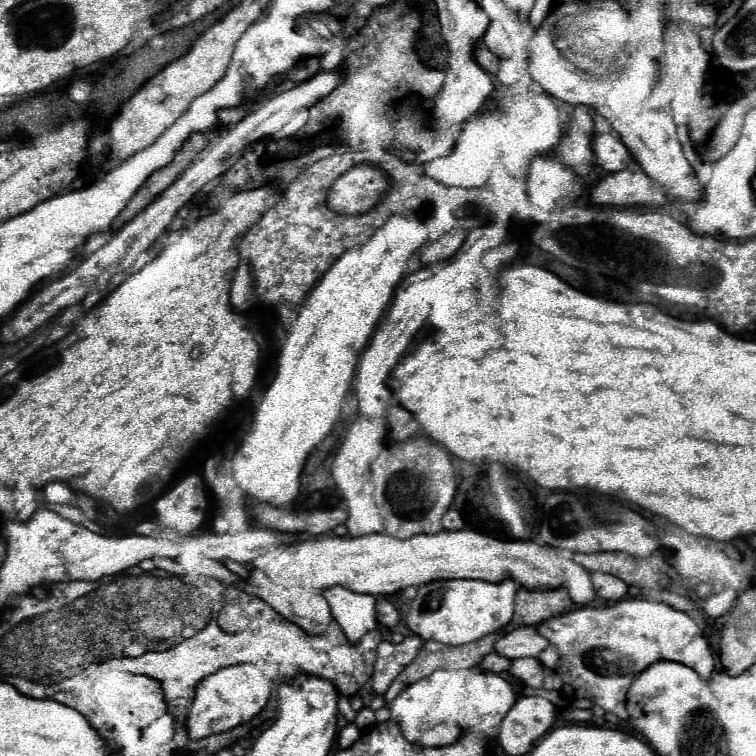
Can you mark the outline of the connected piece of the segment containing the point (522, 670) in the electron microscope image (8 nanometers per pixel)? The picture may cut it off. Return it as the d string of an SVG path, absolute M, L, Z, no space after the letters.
M537 658L511 660L507 672L513 678L519 678L521 682L525 682L525 686L529 686L529 688L541 688L543 686L543 670L541 670L541 664Z

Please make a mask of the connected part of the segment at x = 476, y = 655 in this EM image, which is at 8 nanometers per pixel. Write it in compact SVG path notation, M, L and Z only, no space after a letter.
M499 634L485 636L477 642L465 644L465 646L445 646L435 640L423 642L419 654L415 660L393 680L389 690L385 692L385 704L391 704L393 698L403 692L409 684L419 682L421 678L429 676L437 668L473 668L485 654L493 650L493 642L499 638Z

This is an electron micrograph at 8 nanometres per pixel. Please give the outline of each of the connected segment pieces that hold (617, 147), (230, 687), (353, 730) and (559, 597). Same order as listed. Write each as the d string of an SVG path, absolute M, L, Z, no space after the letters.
M595 132L591 136L591 148L593 148L593 154L595 154L595 162L607 172L623 170L631 162L627 148L613 134Z
M235 664L235 666L221 668L211 676L205 676L195 686L195 696L187 712L187 720L185 720L187 736L191 740L201 740L217 732L227 732L237 724L249 722L265 708L269 694L271 694L269 680L253 664Z
M347 724L347 726L339 732L339 736L337 736L339 748L349 748L353 742L357 742L357 738L359 738L359 728L357 728L355 724Z
M521 588L517 594L517 606L515 606L513 620L517 620L517 624L535 626L551 616L561 614L569 606L571 606L571 600L569 600L569 594L565 592L565 588L547 590L547 592Z

